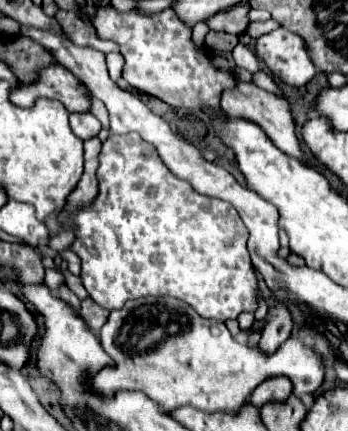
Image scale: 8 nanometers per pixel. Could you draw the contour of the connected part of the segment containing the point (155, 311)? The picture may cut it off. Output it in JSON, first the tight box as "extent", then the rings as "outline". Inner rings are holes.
{"extent":[84,298,324,412],"outline":[[[138,298],[124,304],[120,310],[112,310],[108,322],[100,330],[102,334],[102,348],[114,360],[112,366],[104,366],[96,374],[84,374],[84,386],[88,392],[112,400],[120,390],[142,390],[148,398],[158,402],[164,412],[172,412],[180,406],[192,404],[204,412],[218,412],[218,410],[238,410],[242,402],[248,400],[252,390],[266,378],[272,376],[288,376],[294,384],[294,394],[304,400],[306,406],[312,404],[312,394],[320,388],[324,378],[324,368],[320,356],[312,350],[310,344],[288,338],[272,356],[264,356],[258,348],[250,348],[240,344],[222,322],[210,322],[200,318],[190,306],[178,302],[174,298]]]}

